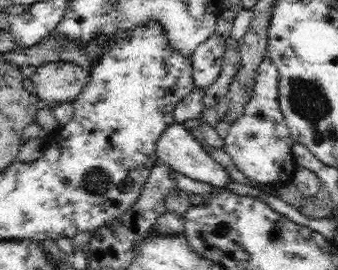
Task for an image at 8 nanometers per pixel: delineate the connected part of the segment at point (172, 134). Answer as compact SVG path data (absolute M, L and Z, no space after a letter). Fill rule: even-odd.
M174 121L162 131L156 143L156 154L173 171L216 188L223 188L232 180L223 165L211 158L209 151L181 123Z

